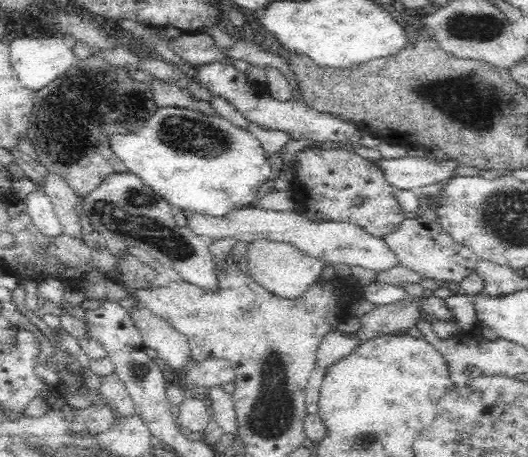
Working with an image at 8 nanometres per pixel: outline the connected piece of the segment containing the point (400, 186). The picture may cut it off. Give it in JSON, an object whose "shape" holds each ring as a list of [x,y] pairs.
{"shape":[[[455,156],[438,163],[432,159],[412,158],[381,158],[377,162],[388,182],[398,190],[414,190],[417,187],[439,183],[455,176],[458,169]]]}

